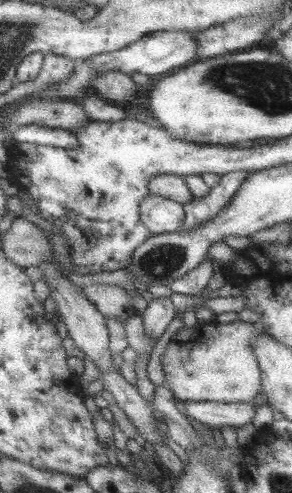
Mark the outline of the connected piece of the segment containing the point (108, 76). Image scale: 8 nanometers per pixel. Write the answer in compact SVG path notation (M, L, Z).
M104 71L96 75L94 91L98 95L106 97L110 101L134 100L136 98L136 86L132 75L120 71Z

